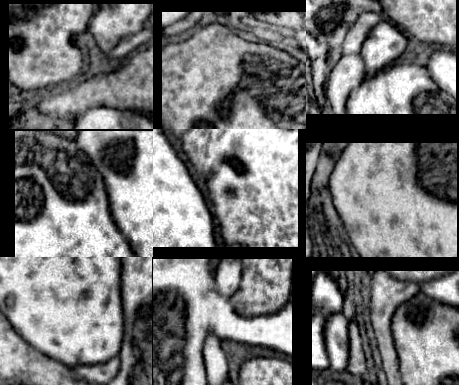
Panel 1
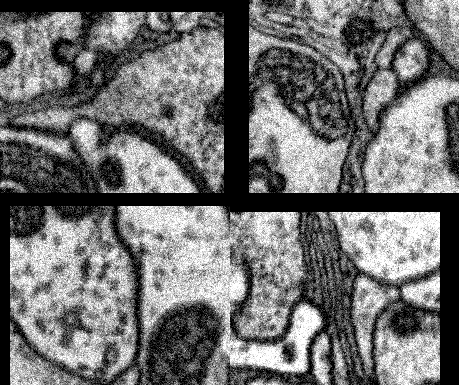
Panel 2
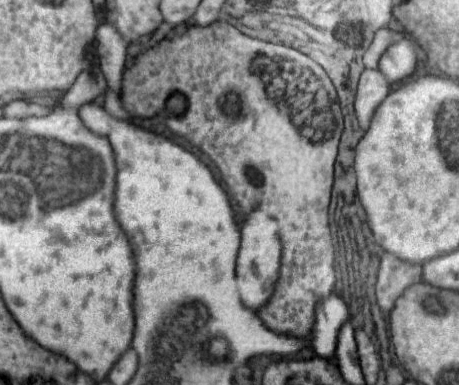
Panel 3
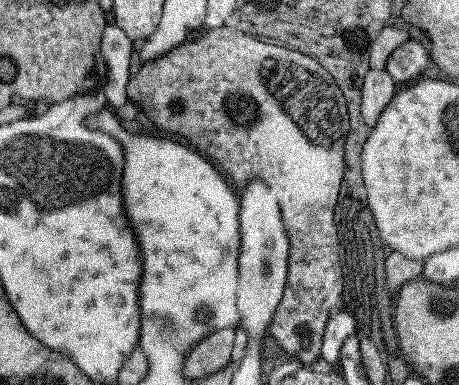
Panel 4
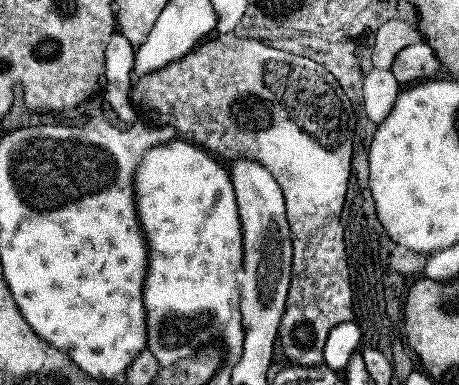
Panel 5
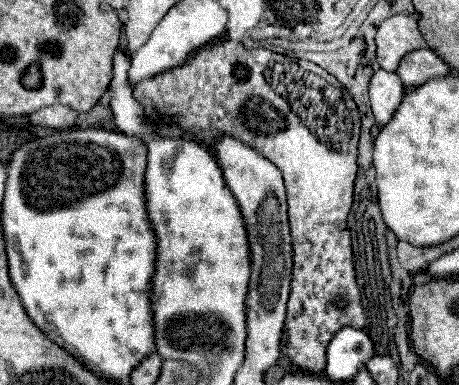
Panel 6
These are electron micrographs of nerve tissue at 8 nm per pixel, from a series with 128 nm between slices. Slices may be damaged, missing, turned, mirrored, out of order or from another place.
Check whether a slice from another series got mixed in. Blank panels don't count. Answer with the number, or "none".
none

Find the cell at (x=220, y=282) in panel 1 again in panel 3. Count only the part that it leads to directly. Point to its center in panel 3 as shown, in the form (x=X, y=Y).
(x=258, y=264)

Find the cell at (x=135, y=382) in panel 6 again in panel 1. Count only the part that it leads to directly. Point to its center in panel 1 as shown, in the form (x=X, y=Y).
(x=100, y=374)

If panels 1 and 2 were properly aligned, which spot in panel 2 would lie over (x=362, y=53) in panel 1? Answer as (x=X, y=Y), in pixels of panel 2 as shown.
(x=384, y=68)

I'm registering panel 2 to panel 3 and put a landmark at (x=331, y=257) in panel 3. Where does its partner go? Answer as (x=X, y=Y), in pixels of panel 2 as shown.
(x=312, y=276)

